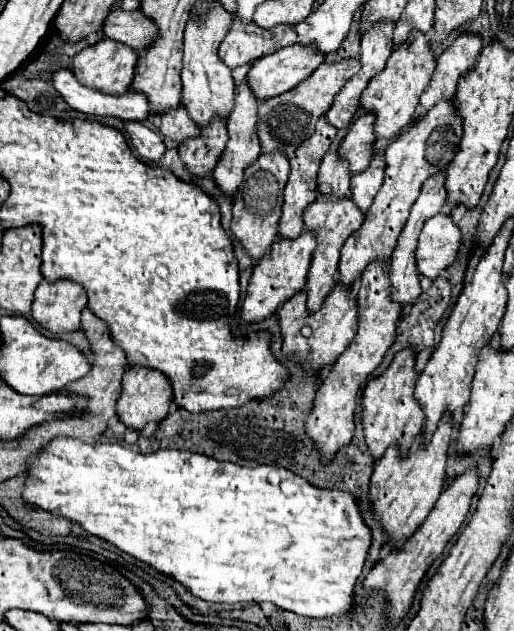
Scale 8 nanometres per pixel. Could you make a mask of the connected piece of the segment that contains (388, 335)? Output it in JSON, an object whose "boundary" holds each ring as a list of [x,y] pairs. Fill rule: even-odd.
{"boundary":[[[378,258],[366,266],[362,274],[362,288],[358,292],[358,304],[358,332],[320,384],[314,398],[314,410],[306,420],[306,432],[318,444],[324,460],[330,460],[342,446],[350,444],[354,434],[354,410],[358,404],[358,394],[368,382],[368,376],[380,366],[386,350],[394,344],[396,338],[396,326],[402,316],[402,306],[400,302],[392,300],[390,260],[386,262],[384,258]]]}

